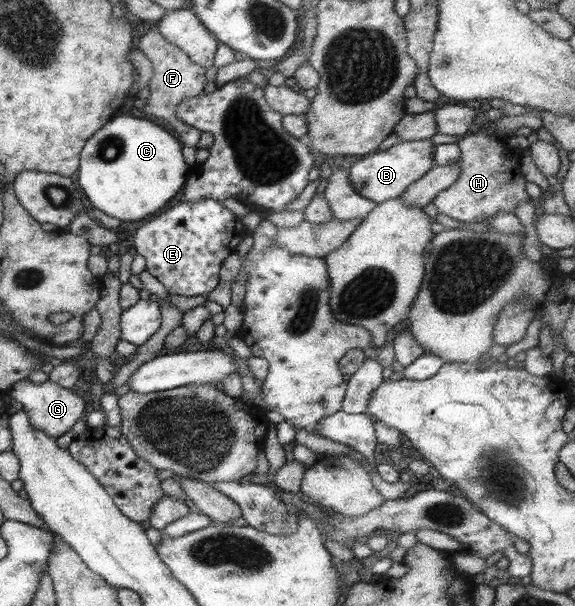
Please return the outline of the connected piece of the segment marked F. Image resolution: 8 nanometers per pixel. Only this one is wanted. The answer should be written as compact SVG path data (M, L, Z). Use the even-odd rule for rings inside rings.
M156 25L150 26L148 32L140 35L137 40L136 49L141 51L148 61L151 63L152 75L147 83L149 89L149 96L146 98L145 105L141 107L144 113L156 117L156 119L162 119L170 125L170 129L176 133L175 137L178 137L178 142L182 146L193 147L199 140L201 134L200 131L194 130L193 127L186 125L176 117L176 106L186 100L186 98L192 98L198 94L202 94L206 77L204 76L205 69L195 63L192 63L183 51L180 51L178 47L168 43L160 33Z

